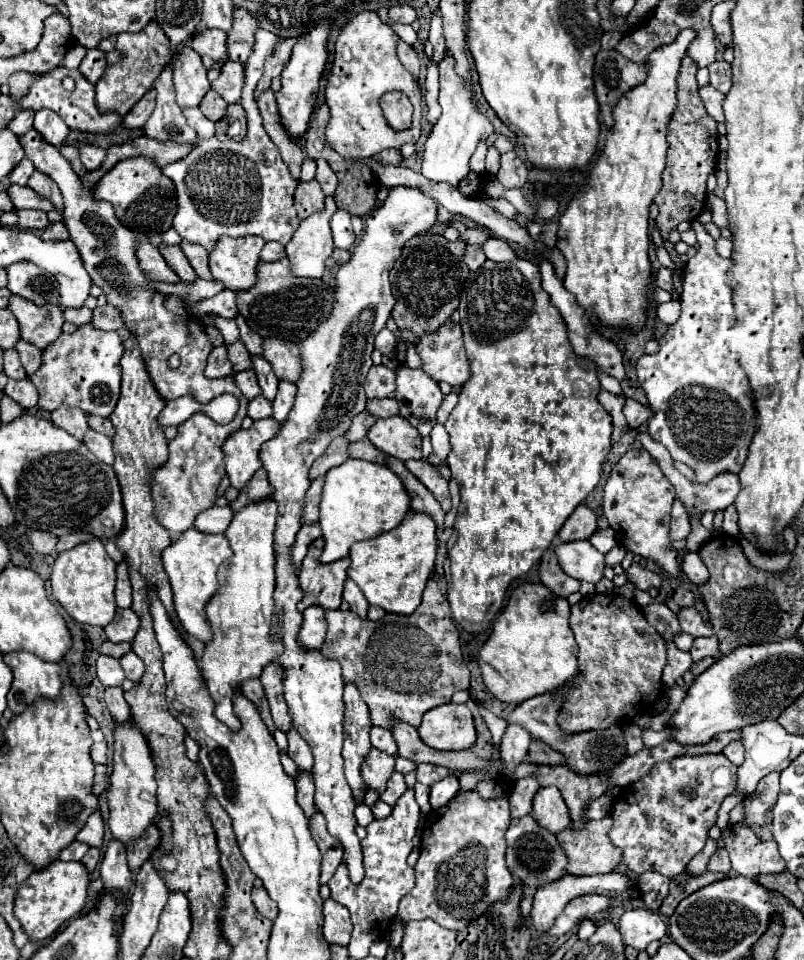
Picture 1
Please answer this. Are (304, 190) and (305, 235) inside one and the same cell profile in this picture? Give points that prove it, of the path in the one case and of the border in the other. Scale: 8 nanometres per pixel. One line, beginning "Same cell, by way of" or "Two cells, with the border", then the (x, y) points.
Two cells, with the border (301, 221), (305, 220), (308, 216), (311, 216), (314, 212), (322, 210), (325, 202), (325, 197)

